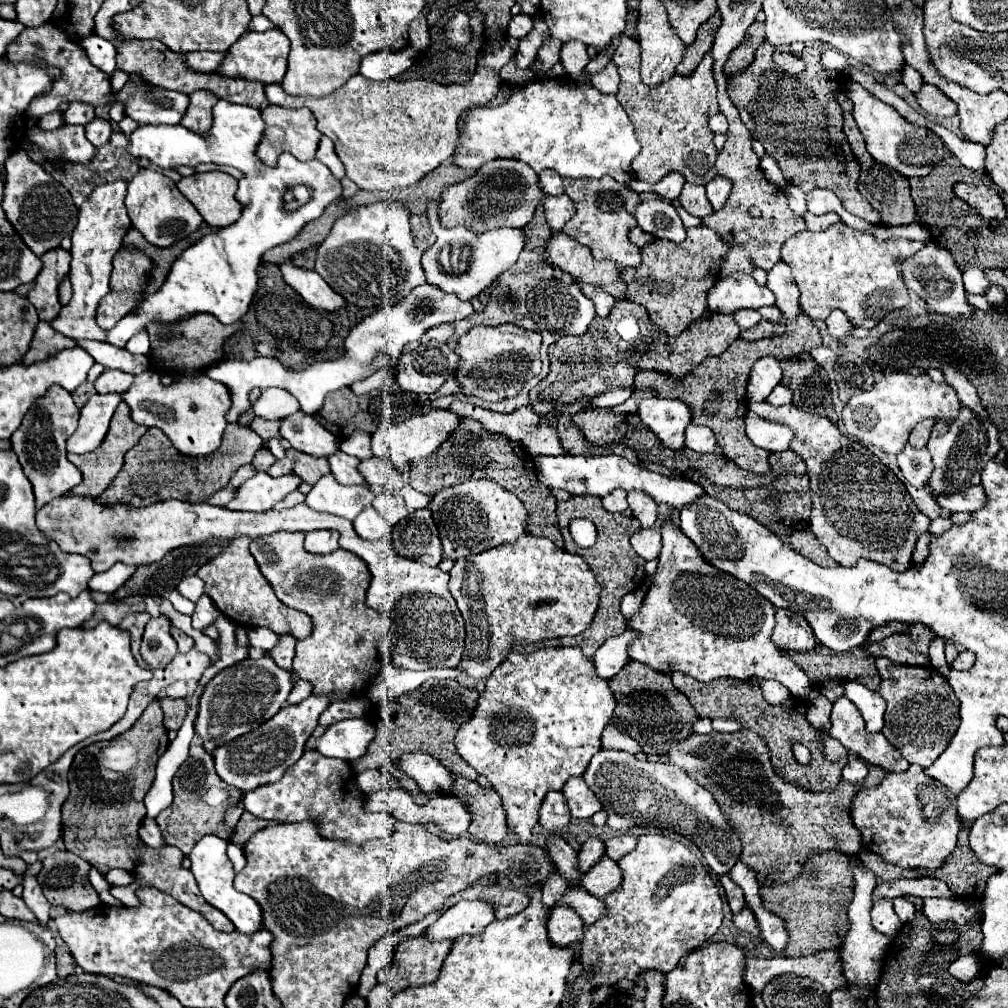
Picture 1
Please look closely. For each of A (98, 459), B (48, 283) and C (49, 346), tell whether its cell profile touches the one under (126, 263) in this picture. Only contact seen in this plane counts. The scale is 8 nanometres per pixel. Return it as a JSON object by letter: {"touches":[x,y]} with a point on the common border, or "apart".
{"A":"apart","B":"apart","C":"apart"}

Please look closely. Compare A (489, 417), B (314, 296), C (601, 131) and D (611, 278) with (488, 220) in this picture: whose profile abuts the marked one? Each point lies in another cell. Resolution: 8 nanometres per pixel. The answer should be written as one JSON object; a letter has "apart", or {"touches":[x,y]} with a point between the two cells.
{"A":"apart","B":"apart","C":{"touches":[487,162]},"D":"apart"}

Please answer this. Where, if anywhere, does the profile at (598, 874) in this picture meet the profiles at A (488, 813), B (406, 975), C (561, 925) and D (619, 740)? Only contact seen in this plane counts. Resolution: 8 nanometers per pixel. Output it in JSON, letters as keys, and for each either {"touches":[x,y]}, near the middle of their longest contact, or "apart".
{"A":"apart","B":"apart","C":"apart","D":"apart"}

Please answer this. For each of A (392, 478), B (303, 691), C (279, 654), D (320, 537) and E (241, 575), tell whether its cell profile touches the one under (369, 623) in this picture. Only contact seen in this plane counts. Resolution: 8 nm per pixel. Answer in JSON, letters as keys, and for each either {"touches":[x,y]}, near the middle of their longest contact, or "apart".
{"A":"apart","B":{"touches":[308,681]},"C":{"touches":[294,654]},"D":{"touches":[312,552]},"E":{"touches":[277,596]}}

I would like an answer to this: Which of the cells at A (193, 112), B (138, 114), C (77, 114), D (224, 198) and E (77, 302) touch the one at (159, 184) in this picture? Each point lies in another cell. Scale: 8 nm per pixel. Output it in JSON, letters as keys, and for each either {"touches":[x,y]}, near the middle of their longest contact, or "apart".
{"A":"apart","B":"apart","C":"apart","D":{"touches":[190,202]},"E":{"touches":[125,205]}}

